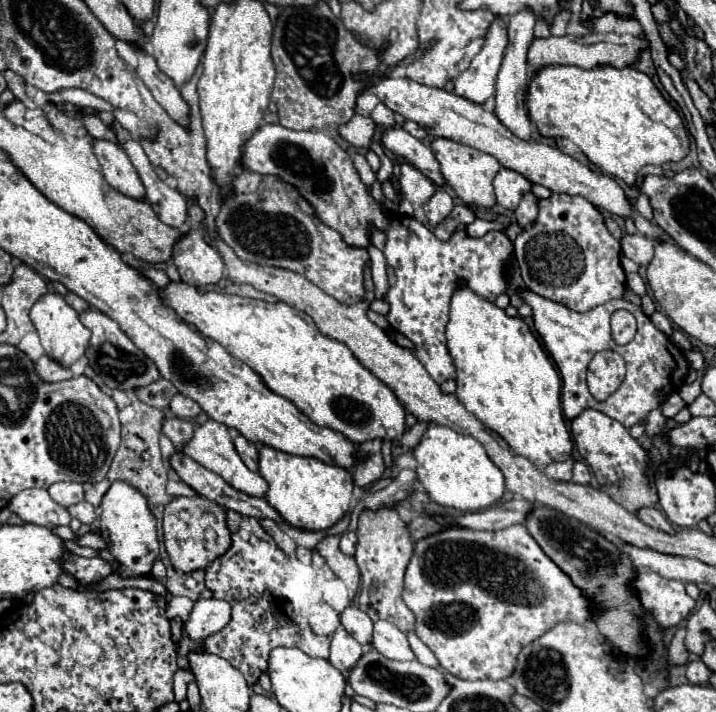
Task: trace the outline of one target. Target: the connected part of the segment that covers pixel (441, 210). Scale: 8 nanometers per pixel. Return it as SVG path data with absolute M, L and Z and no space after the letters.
M437 189L435 195L427 201L427 205L423 205L423 211L433 227L441 223L451 213L451 209L453 209L453 199L441 189Z

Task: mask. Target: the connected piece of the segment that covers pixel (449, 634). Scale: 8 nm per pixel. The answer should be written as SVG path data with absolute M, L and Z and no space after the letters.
M513 525L495 533L449 527L443 529L443 533L423 537L423 541L415 543L405 571L403 601L415 613L417 637L433 651L439 665L447 673L467 681L507 679L525 643L547 633L557 621L585 623L591 617L589 601L541 551L523 525Z

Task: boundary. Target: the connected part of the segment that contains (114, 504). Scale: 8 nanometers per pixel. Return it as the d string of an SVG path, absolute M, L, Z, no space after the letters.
M115 481L101 503L101 537L107 539L107 549L117 561L117 575L121 577L143 577L151 573L151 567L159 555L155 517L147 507L147 499L127 485Z

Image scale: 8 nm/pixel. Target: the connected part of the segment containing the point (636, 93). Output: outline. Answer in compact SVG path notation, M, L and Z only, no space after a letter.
M547 65L529 79L525 107L531 123L535 123L537 131L543 137L571 139L587 155L587 159L593 165L597 165L605 175L617 177L629 187L635 187L635 177L643 165L663 165L669 161L681 161L689 153L689 133L681 117L663 99L655 83L635 67L581 69L571 65Z

